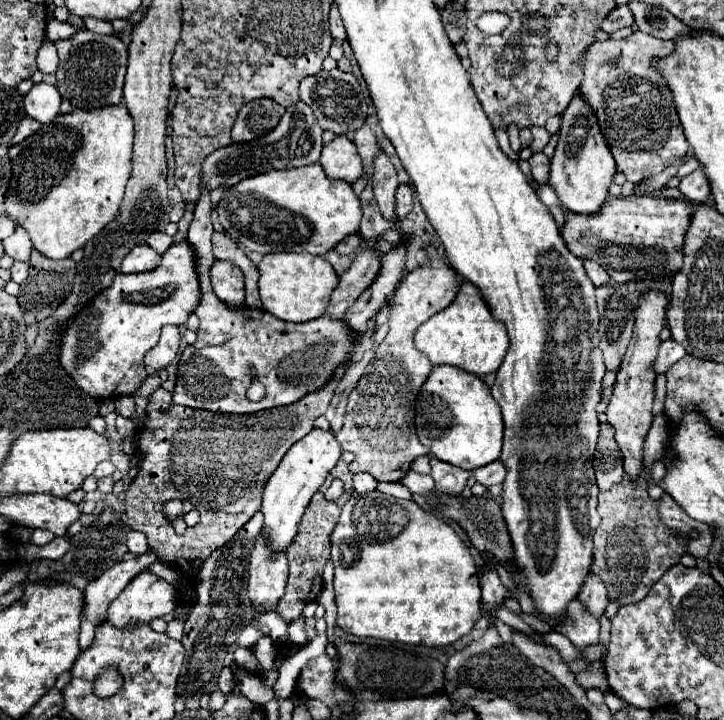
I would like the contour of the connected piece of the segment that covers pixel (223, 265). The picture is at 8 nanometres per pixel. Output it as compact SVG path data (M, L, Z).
M215 260L211 266L211 286L221 302L239 308L245 304L243 272L225 260Z

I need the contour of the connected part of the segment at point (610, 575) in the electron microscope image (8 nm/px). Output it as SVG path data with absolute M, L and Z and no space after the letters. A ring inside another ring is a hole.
M645 470L641 474L639 480L629 480L627 476L613 486L607 492L599 494L599 502L597 502L597 512L601 516L601 524L597 526L595 534L593 534L593 566L591 572L599 574L607 586L607 594L611 600L619 602L621 606L631 604L631 602L639 602L647 596L649 588L675 564L679 564L681 556L687 550L685 538L677 536L671 528L667 528L661 522L661 514L657 510L657 500L653 500L647 494L647 486L645 486Z

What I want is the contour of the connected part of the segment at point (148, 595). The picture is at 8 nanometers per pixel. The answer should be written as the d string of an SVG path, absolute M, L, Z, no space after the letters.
M141 572L129 584L129 588L125 588L125 592L121 592L121 596L117 596L117 600L109 606L107 622L113 628L129 628L129 626L139 626L139 624L149 624L155 618L163 618L163 616L171 614L175 606L177 606L177 590L169 582L161 580L159 576L155 576L151 572Z

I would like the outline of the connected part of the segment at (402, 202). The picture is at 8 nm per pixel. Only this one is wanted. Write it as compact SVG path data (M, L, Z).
M401 184L397 188L397 210L395 210L399 220L403 220L411 212L411 208L413 208L413 192L409 186Z

